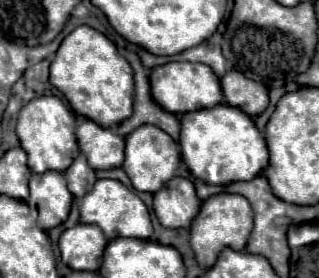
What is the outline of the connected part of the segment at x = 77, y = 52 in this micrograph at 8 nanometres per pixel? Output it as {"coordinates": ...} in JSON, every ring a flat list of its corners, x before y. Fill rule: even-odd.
{"coordinates":[[78,26,60,44,54,62,50,64,50,82,56,86,72,110,94,120,100,126,116,126,133,113,134,72,118,54,116,46,98,30]]}

